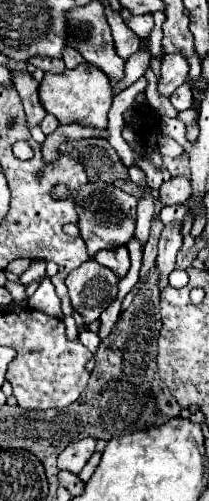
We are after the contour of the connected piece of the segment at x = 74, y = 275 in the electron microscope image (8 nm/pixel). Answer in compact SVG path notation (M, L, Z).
M95 260L83 262L67 276L67 288L73 308L83 316L85 324L99 320L101 312L117 298L119 276L99 266Z

